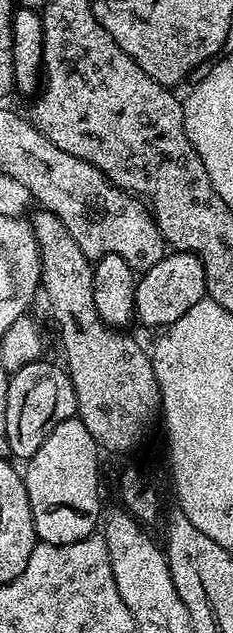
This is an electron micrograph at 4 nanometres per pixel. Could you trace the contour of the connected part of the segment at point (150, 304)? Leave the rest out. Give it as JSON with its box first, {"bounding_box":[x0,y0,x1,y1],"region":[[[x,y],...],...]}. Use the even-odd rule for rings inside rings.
{"bounding_box":[135,251,206,330],"region":[[[170,251],[151,270],[147,270],[137,282],[135,290],[135,316],[149,328],[164,330],[179,322],[195,302],[206,299],[205,271],[203,262],[190,252]]]}

